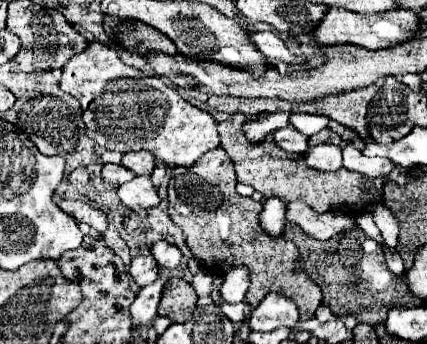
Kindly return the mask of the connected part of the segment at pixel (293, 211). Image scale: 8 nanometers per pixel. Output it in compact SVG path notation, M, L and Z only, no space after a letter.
M291 201L285 205L285 223L299 225L307 235L319 241L331 239L335 233L355 229L355 217L345 213L317 213L303 201Z

